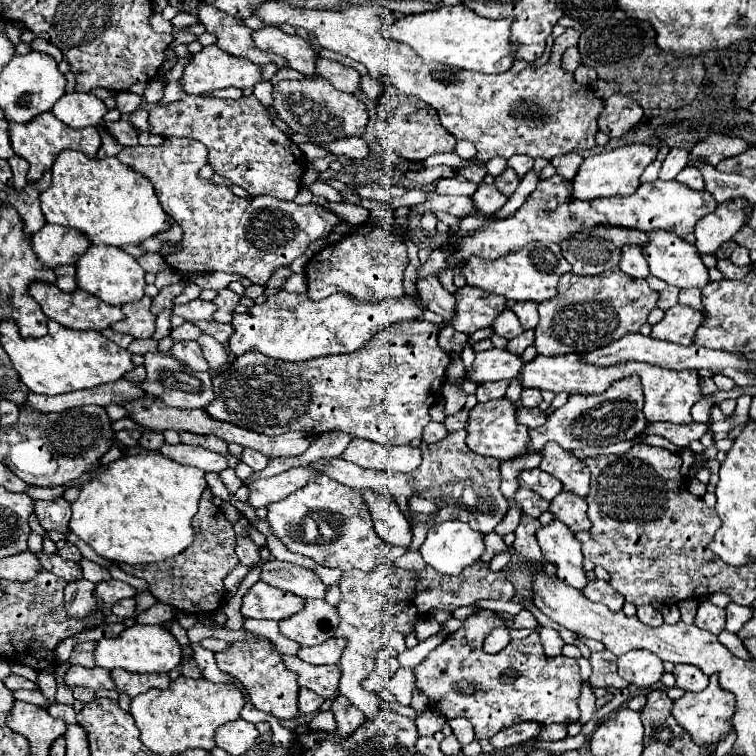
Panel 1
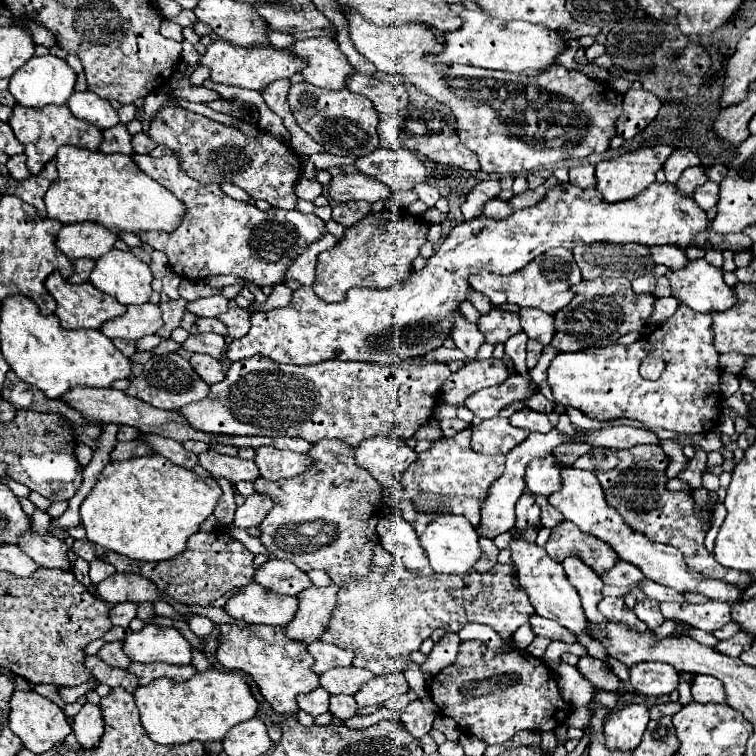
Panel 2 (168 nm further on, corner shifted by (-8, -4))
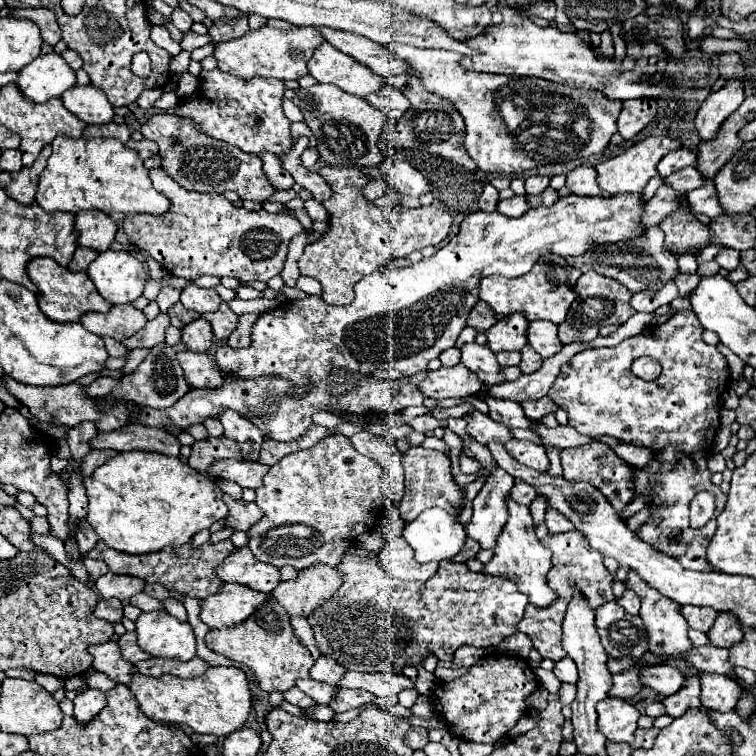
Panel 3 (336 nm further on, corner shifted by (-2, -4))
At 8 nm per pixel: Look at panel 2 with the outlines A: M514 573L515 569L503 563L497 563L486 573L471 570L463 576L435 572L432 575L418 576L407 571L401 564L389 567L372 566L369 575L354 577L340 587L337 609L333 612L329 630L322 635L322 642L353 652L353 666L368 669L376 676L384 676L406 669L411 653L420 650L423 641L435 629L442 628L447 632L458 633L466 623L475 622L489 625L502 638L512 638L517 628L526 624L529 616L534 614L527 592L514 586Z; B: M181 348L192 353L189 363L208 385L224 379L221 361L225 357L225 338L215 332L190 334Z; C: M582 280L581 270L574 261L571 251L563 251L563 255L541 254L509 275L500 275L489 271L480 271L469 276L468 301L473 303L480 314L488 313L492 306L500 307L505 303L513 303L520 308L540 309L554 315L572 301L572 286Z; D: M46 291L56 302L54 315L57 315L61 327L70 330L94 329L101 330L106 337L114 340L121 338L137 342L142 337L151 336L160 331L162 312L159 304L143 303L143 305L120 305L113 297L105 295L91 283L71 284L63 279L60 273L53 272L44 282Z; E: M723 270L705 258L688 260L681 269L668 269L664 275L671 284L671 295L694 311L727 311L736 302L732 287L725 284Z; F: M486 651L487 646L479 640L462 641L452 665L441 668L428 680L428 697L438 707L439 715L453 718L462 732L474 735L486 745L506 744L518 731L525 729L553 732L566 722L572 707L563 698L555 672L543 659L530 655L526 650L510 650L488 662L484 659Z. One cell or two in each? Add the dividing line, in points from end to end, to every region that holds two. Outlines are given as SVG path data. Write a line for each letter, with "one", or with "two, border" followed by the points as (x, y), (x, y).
A: one
B: two, border (192, 353), (195, 351), (204, 352), (220, 362)
C: two, border (470, 287), (472, 286), (481, 292), (492, 305)
D: two, border (127, 306), (123, 314), (107, 320), (100, 327), (101, 329)
E: one
F: one

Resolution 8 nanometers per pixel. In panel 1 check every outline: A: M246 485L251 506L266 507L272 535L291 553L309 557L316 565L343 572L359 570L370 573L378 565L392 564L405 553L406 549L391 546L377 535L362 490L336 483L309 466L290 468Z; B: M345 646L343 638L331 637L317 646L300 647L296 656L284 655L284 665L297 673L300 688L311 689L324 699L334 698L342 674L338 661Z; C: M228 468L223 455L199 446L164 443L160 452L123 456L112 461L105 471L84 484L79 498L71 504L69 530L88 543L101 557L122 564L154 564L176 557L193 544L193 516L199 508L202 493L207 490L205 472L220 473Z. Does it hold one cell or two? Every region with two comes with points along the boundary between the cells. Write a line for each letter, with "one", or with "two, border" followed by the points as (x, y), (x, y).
A: two, border (318, 473), (313, 474), (302, 486), (292, 490), (282, 498), (269, 502), (265, 506)
B: two, border (295, 656), (310, 664), (337, 664)
C: two, border (160, 452), (181, 464), (200, 468), (204, 472)

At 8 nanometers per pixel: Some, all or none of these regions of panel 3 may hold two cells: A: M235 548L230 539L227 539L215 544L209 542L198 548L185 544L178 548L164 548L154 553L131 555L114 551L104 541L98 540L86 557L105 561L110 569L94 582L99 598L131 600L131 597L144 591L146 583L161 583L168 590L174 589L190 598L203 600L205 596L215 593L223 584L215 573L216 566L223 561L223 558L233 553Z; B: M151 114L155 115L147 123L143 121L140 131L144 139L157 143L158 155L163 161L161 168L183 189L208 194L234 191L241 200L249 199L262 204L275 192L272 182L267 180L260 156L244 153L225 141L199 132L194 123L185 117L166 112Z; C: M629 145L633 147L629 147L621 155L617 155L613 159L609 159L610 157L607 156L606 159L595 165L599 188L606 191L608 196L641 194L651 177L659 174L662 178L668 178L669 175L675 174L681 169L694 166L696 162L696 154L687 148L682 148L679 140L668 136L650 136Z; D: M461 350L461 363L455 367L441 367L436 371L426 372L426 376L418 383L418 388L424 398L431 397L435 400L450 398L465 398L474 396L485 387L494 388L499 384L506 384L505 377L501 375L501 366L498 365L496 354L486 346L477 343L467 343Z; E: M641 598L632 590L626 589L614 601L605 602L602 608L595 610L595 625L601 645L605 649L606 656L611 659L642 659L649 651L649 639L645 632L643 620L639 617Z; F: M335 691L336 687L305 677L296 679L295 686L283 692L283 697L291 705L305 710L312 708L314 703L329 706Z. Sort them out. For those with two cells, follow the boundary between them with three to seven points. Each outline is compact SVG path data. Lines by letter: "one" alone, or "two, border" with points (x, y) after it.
A: two, border (110, 571), (138, 576), (146, 582)
B: one
C: two, border (681, 148), (670, 151), (656, 165), (658, 173)
D: two, border (461, 363), (477, 377), (484, 387)
E: two, border (616, 600), (627, 612), (637, 615)
F: two, border (295, 686), (303, 690), (315, 702)

